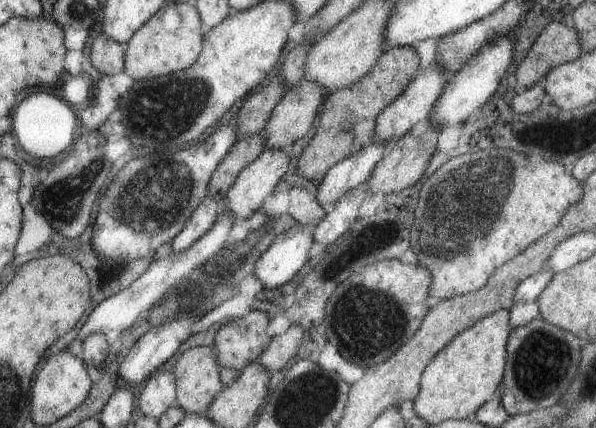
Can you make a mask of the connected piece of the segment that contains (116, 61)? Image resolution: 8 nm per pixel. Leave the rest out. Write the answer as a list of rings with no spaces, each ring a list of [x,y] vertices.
[[[102,33],[90,44],[90,63],[100,75],[116,75],[123,71],[125,44],[109,40]]]

